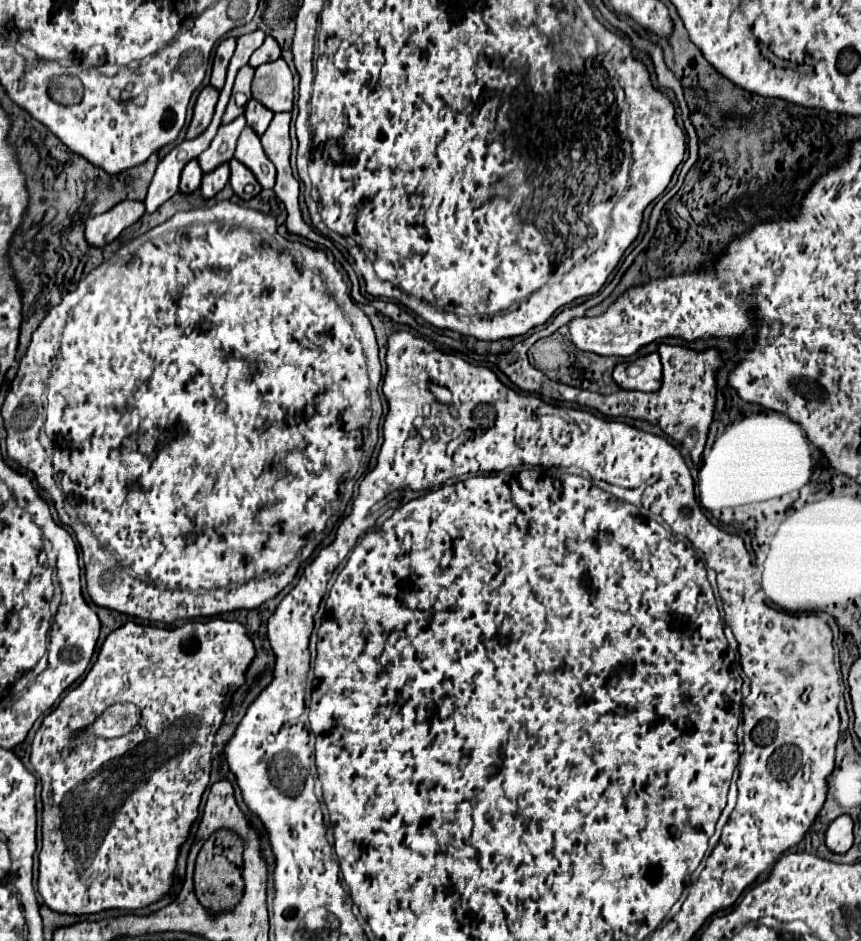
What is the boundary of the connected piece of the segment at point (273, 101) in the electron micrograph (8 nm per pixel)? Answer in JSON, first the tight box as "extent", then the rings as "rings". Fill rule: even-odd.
{"extent":[253,58,293,112],"rings":[[[283,58],[257,68],[253,98],[273,112],[289,112],[293,108],[293,72]]]}

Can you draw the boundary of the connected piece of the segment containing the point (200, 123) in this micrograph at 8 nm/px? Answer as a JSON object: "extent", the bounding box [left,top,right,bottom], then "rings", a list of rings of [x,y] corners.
{"extent":[187,86,219,138],"rings":[[[205,86],[197,98],[197,104],[193,108],[193,120],[187,128],[187,138],[195,138],[199,136],[211,122],[213,118],[213,110],[215,110],[215,104],[217,104],[217,98],[219,98],[219,90],[213,88],[213,86]]]}

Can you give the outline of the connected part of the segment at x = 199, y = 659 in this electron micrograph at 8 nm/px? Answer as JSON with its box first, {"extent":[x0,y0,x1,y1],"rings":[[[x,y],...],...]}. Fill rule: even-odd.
{"extent":[31,620,255,914],"rings":[[[225,620],[187,622],[187,624],[177,626],[177,628],[162,628],[161,626],[153,624],[127,622],[125,626],[121,626],[121,628],[113,630],[113,632],[105,638],[105,642],[103,642],[103,646],[101,646],[101,650],[99,650],[97,662],[95,662],[95,664],[93,664],[93,668],[89,670],[89,674],[85,676],[85,680],[83,680],[77,688],[73,688],[71,692],[67,692],[67,696],[59,702],[59,706],[57,706],[55,710],[51,710],[51,712],[43,718],[41,728],[37,730],[37,734],[35,734],[35,738],[33,738],[33,744],[31,744],[31,764],[33,764],[35,772],[39,774],[39,778],[41,778],[41,786],[43,786],[43,790],[41,790],[41,798],[43,798],[43,816],[41,816],[41,818],[43,818],[41,828],[43,838],[41,852],[39,852],[39,884],[37,884],[37,886],[39,886],[39,892],[41,896],[43,896],[43,900],[45,900],[45,904],[47,904],[49,908],[53,908],[53,910],[57,910],[57,912],[65,912],[65,914],[93,914],[93,912],[101,912],[101,910],[109,910],[109,908],[137,910],[137,908],[143,908],[143,906],[147,906],[147,904],[151,904],[151,902],[155,902],[155,900],[159,900],[163,894],[167,894],[167,890],[171,888],[171,882],[173,882],[173,870],[175,870],[175,862],[177,862],[179,846],[185,842],[185,838],[187,838],[187,834],[189,834],[189,828],[191,828],[195,818],[197,818],[197,814],[199,814],[199,802],[201,802],[201,796],[203,796],[203,792],[205,792],[205,788],[207,788],[207,784],[209,784],[213,736],[215,736],[217,728],[221,726],[221,720],[223,720],[223,714],[225,714],[225,704],[229,702],[231,694],[233,694],[233,692],[243,684],[243,674],[245,674],[245,670],[247,670],[249,662],[253,660],[253,656],[255,656],[255,650],[253,650],[253,642],[251,642],[251,640],[249,640],[249,636],[247,636],[247,630],[245,630],[239,622],[225,622]],[[117,702],[131,702],[131,704],[135,704],[137,708],[141,708],[141,720],[139,720],[139,724],[135,726],[135,730],[131,730],[129,734],[125,734],[125,736],[121,736],[121,738],[111,738],[111,740],[91,736],[91,732],[89,732],[91,722],[93,722],[93,720],[95,720],[95,718],[97,718],[105,708],[109,708],[111,704],[117,704]]]}

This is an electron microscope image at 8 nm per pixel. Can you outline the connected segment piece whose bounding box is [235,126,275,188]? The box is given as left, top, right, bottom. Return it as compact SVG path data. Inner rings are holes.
M249 126L243 128L239 140L237 140L237 150L235 150L235 158L239 162L243 162L259 180L259 184L263 188L273 188L275 186L275 166L269 160L269 156L265 154L261 140L257 136L257 132Z

